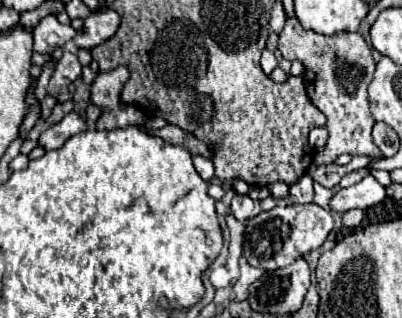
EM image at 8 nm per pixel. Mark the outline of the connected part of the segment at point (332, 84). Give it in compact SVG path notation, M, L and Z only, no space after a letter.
M286 17L284 29L280 33L278 39L278 51L282 53L284 59L288 61L300 61L304 65L304 85L308 91L308 97L312 101L312 105L316 109L320 109L326 115L326 129L328 129L328 143L322 151L316 153L314 163L334 163L338 155L342 153L350 153L350 155L378 155L382 157L382 153L378 151L378 147L372 143L370 137L370 129L374 125L374 117L370 113L370 105L368 105L368 85L372 81L376 63L372 59L372 51L366 45L364 37L360 33L336 33L336 35L322 35L316 31L308 31L304 29L296 17Z

